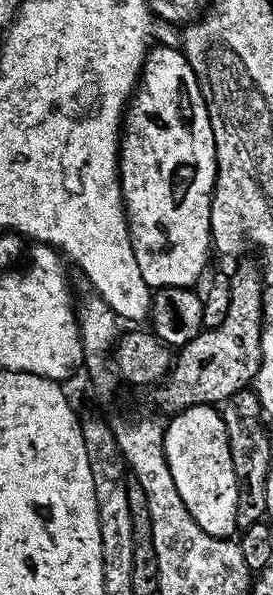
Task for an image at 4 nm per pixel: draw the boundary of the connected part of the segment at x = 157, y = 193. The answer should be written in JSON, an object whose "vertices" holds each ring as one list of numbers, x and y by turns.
{"vertices":[[168,45,149,48,144,58,144,67,138,82,144,93,137,92,130,101,130,112,122,125,122,140,120,143,120,194,124,197,124,212,128,214,128,234,134,247,134,259,138,259,138,267,142,270,142,279,152,290,164,288,184,288,195,286,195,281,204,273,208,265,208,249,213,248,212,233,210,232,210,207,212,206,212,188,216,186,216,144,214,131,210,127,208,108,200,90,198,79,190,67,187,57,179,48,171,49]]}

